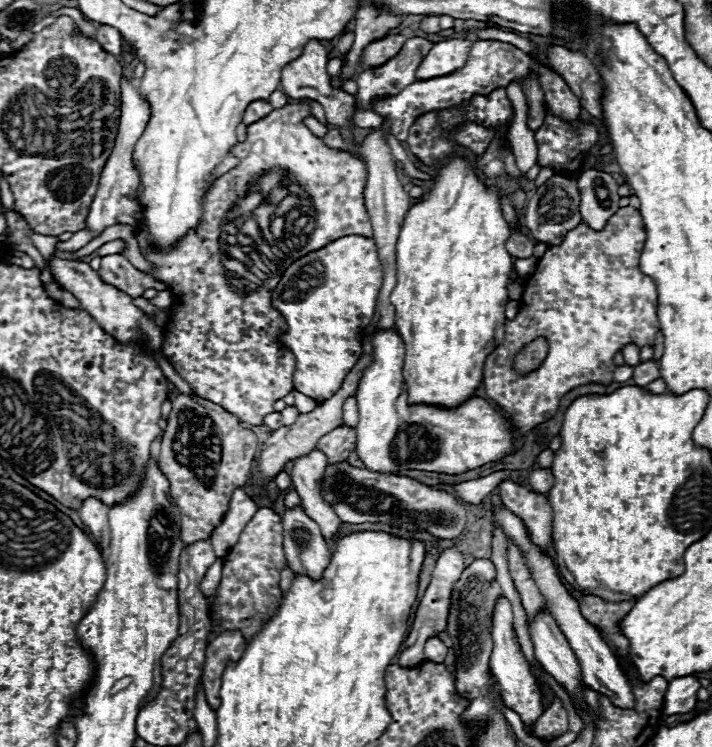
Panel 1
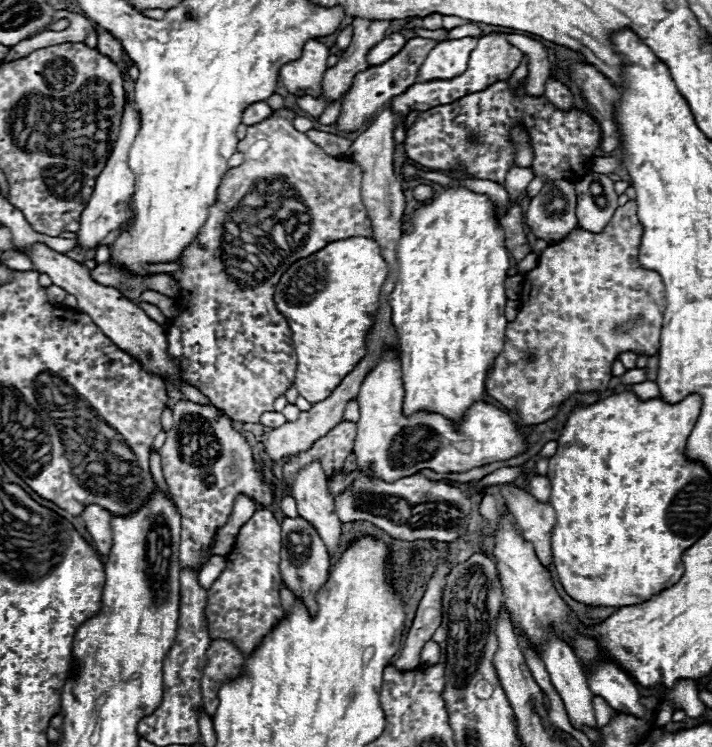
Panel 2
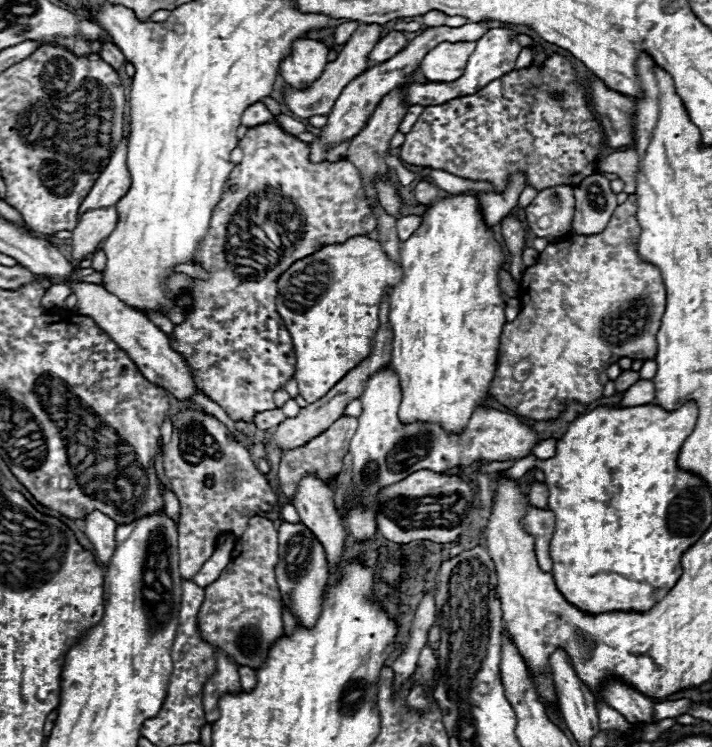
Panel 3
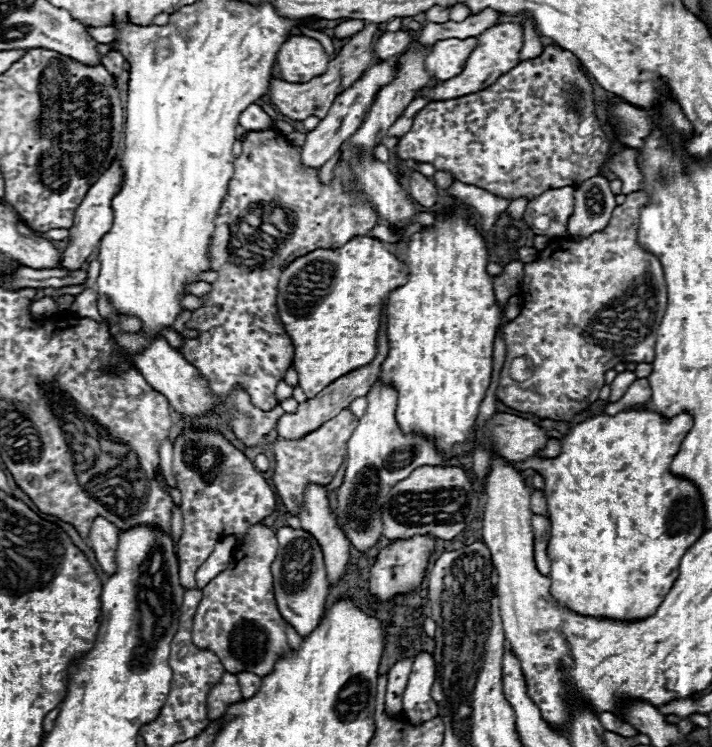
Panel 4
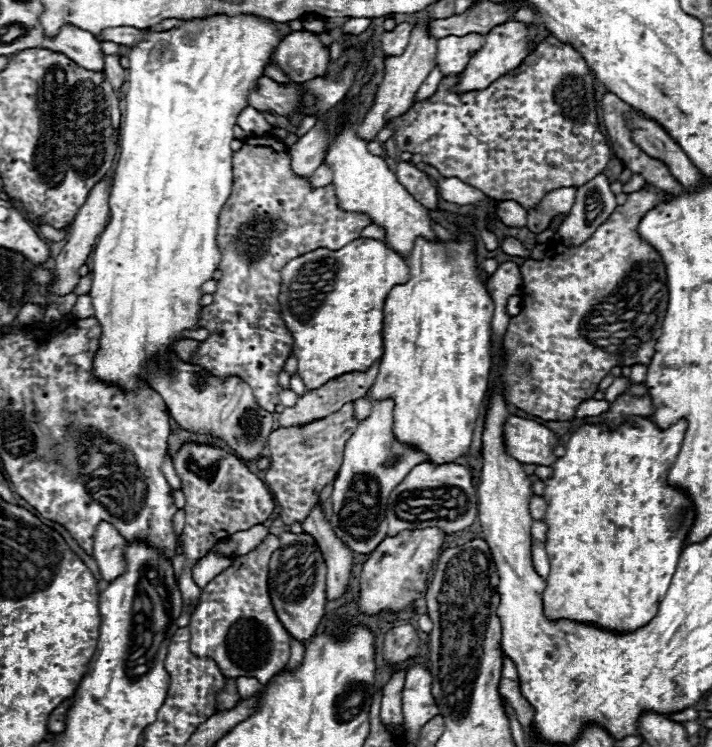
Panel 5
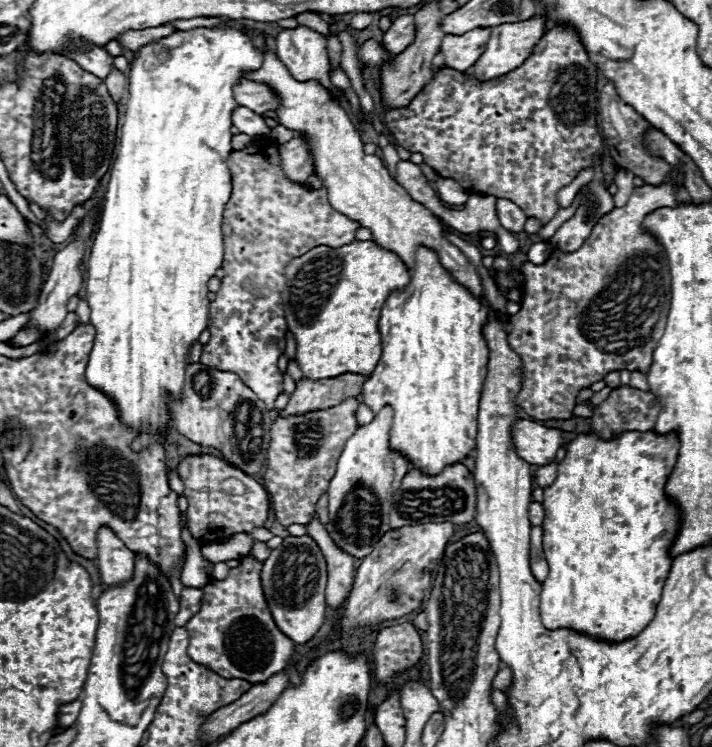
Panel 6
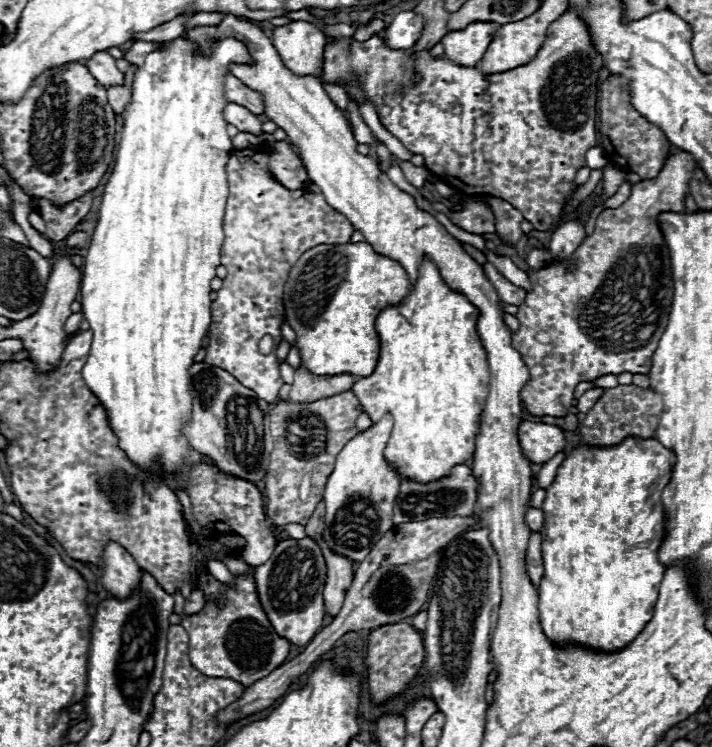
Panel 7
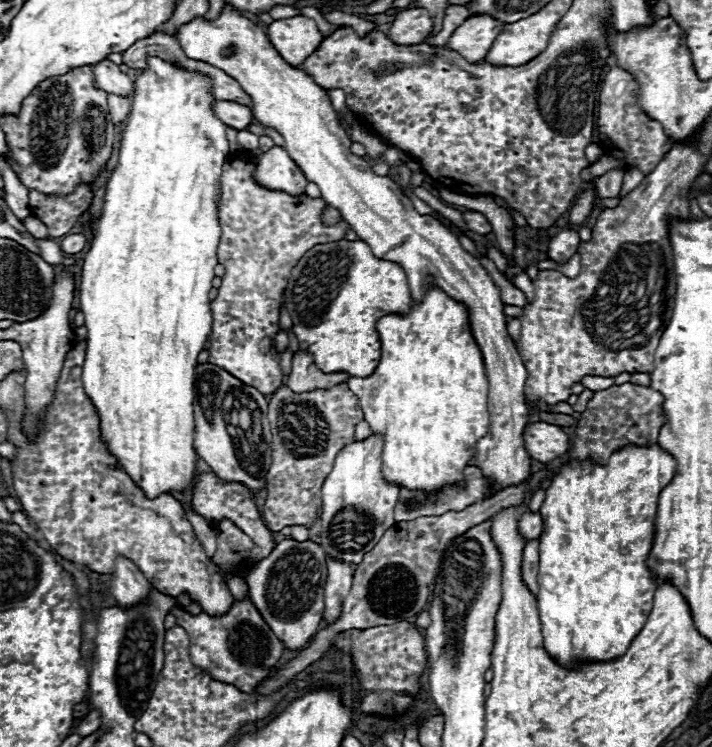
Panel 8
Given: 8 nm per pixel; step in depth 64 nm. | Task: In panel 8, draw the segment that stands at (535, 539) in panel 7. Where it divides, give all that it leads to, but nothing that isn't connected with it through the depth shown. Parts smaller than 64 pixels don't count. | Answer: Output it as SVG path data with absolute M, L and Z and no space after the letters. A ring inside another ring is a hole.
M530 540L522 556L522 580L532 594L538 594L538 564L540 564L538 546L540 546L540 540Z

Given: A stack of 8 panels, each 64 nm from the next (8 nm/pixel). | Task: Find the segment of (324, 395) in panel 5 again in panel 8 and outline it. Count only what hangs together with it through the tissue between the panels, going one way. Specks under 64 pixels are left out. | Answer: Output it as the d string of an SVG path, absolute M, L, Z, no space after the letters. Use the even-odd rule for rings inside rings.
M298 352L292 358L292 374L288 378L288 386L292 392L312 392L312 390L326 390L326 388L334 388L338 384L344 384L350 376L346 372L338 372L338 374L324 374L320 372L310 354Z

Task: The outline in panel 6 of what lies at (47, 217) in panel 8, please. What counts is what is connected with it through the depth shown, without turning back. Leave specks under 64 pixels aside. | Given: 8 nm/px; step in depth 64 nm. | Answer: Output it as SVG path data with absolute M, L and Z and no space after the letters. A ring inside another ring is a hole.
M82 204L82 206L76 206L74 210L72 210L72 214L64 220L64 222L54 222L50 216L46 218L46 222L48 222L48 228L50 228L50 232L48 232L48 238L52 240L52 242L64 242L72 232L74 232L74 228L78 226L78 222L86 216L86 206Z

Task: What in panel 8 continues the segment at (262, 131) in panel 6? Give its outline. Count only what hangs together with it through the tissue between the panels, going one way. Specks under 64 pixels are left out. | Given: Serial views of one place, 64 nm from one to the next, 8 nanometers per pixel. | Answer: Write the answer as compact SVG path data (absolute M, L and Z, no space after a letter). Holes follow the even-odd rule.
M218 100L214 104L214 112L224 124L228 124L236 130L246 130L254 122L254 116L246 106L234 104L234 102L228 102L228 100Z

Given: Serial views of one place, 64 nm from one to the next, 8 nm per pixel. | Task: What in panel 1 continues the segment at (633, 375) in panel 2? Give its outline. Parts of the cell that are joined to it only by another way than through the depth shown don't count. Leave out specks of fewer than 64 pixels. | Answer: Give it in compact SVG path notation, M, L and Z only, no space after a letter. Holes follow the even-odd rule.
M646 360L646 362L640 362L634 366L634 382L638 386L646 386L650 382L654 382L656 378L660 378L660 366L658 362L654 360Z

